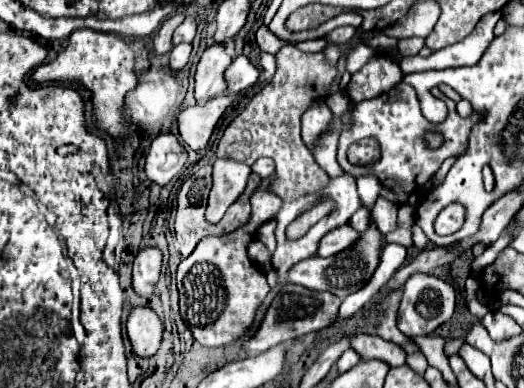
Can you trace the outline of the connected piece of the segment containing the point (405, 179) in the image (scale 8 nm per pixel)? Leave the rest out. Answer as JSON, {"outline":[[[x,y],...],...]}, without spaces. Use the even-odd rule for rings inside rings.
{"outline":[[[398,83],[396,87],[392,87],[388,93],[382,93],[374,99],[362,101],[356,105],[356,111],[352,111],[352,127],[348,127],[348,131],[342,129],[340,135],[340,145],[338,145],[338,163],[344,171],[352,173],[354,177],[364,175],[364,171],[370,171],[380,179],[380,183],[384,187],[404,187],[408,191],[422,187],[442,165],[442,161],[450,155],[460,155],[466,151],[468,145],[468,135],[472,129],[472,123],[476,123],[476,119],[480,119],[480,115],[472,113],[472,117],[462,119],[456,113],[456,103],[452,99],[448,99],[444,93],[440,93],[438,87],[432,89],[432,95],[442,99],[448,105],[448,117],[442,123],[430,123],[422,111],[420,111],[420,101],[416,95],[416,89],[408,83]],[[426,131],[440,131],[444,135],[444,145],[440,149],[428,149],[424,145],[424,133]],[[360,139],[374,139],[380,145],[380,159],[368,165],[352,165],[348,161],[348,147],[352,143],[358,143]]]}

